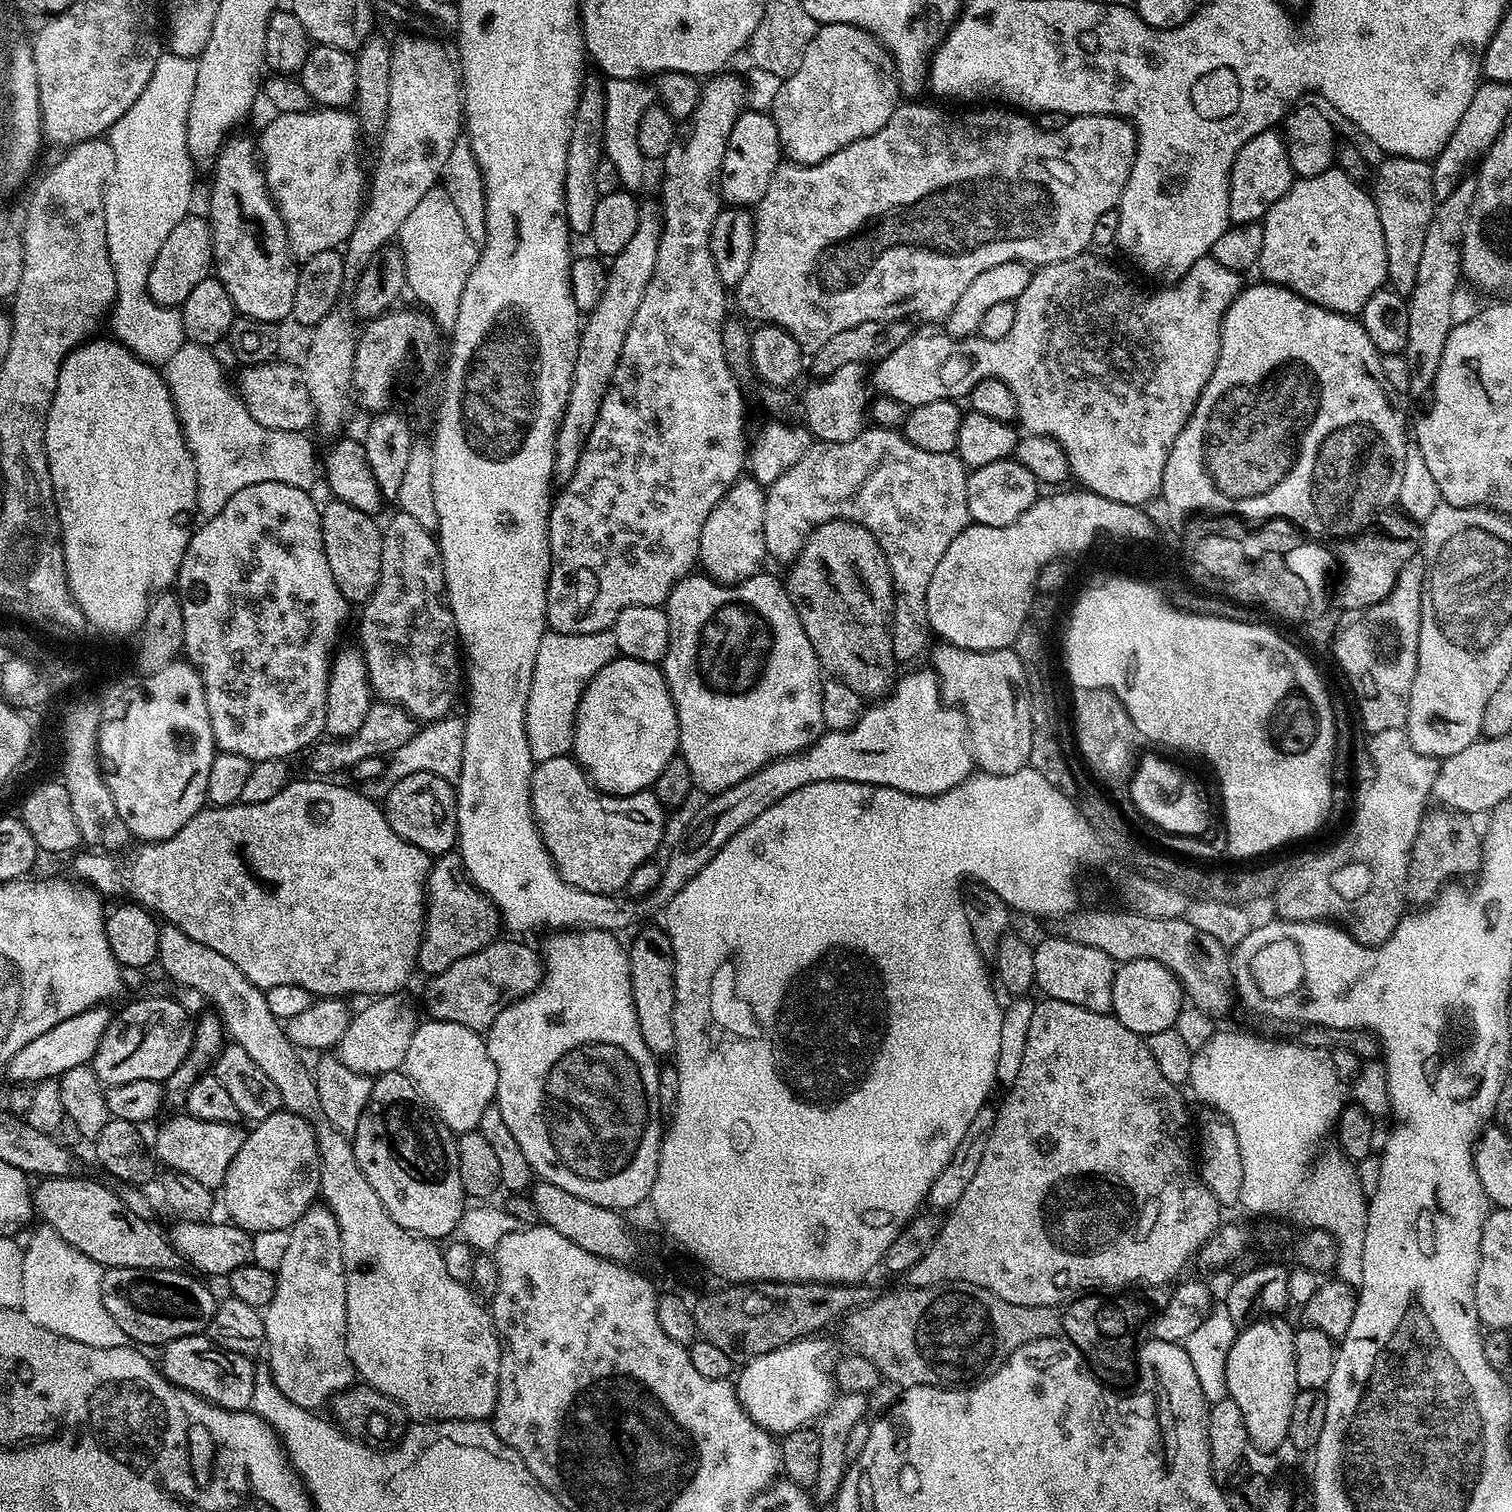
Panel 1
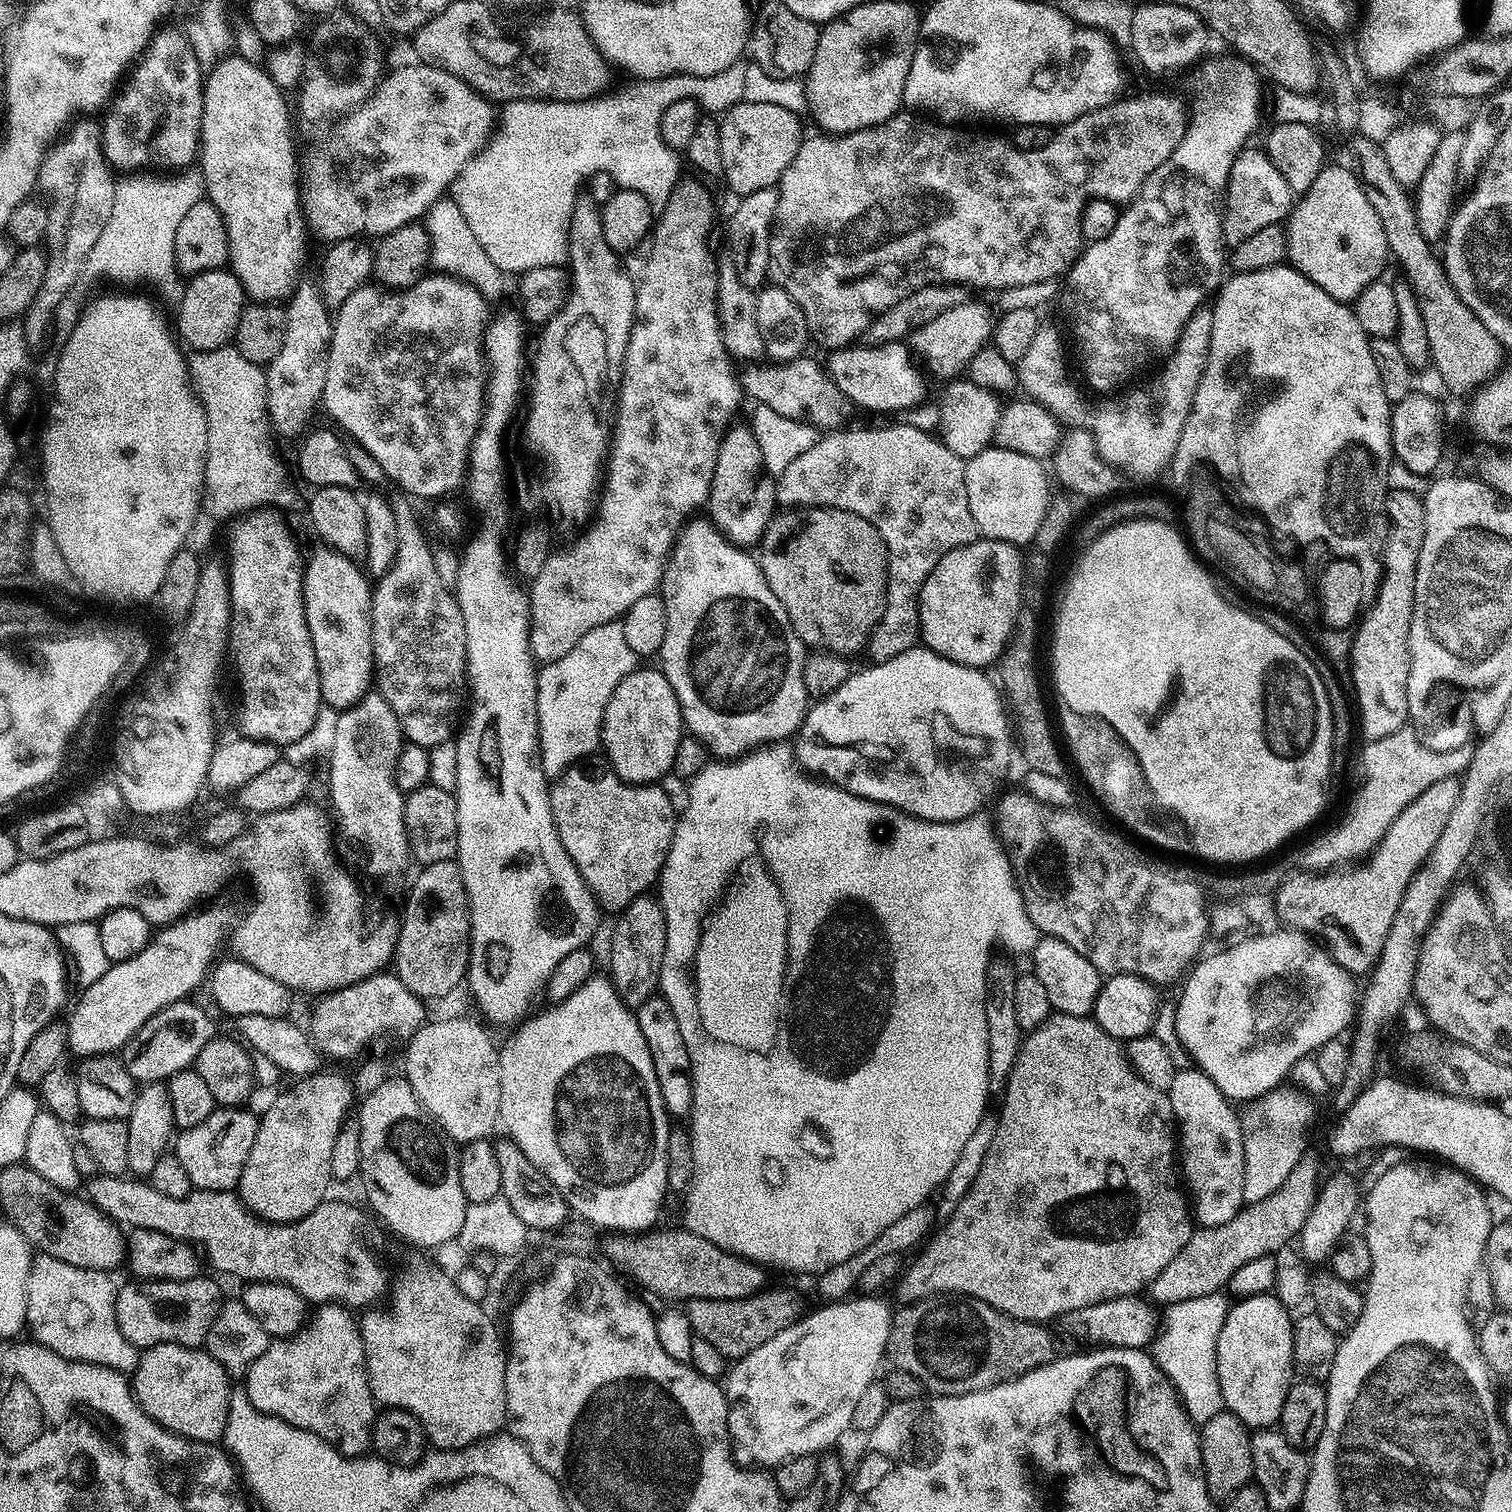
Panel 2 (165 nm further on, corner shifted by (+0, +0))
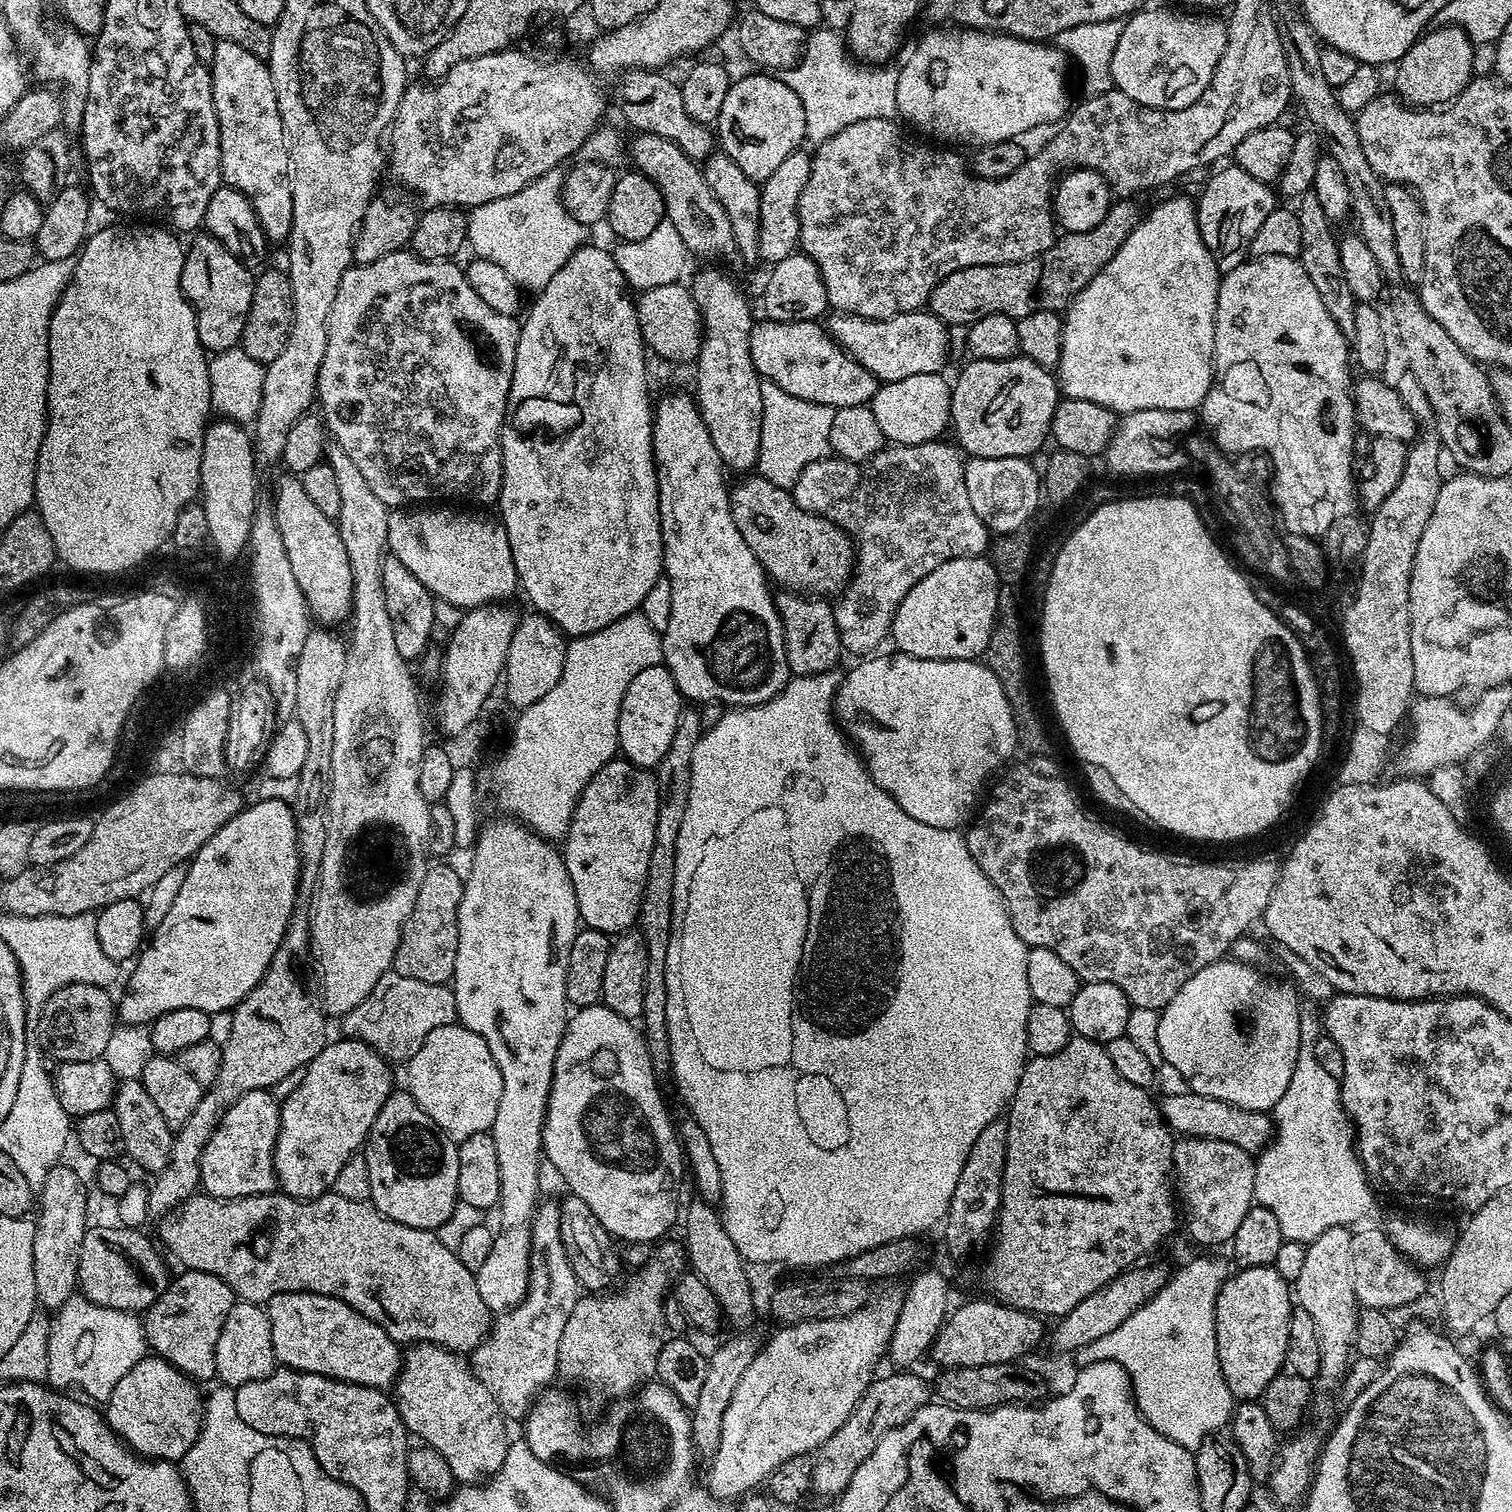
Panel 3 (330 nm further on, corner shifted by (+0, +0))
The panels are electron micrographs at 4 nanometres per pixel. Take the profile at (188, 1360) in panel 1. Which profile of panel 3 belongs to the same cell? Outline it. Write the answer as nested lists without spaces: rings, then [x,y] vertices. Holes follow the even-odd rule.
[[[155,1354],[130,1366],[114,1386],[114,1394],[106,1401],[106,1419],[112,1431],[127,1444],[137,1456],[150,1460],[183,1461],[194,1446],[204,1424],[205,1397],[200,1396],[197,1381],[184,1375]]]

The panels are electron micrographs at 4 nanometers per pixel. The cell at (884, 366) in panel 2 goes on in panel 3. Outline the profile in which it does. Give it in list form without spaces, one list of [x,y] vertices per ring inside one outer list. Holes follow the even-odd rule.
[[[767,318],[753,323],[750,334],[750,358],[757,376],[767,383],[794,394],[806,402],[818,402],[831,408],[845,408],[868,404],[876,392],[878,381],[870,370],[848,355],[835,340],[827,327],[815,320],[795,320],[783,324]]]

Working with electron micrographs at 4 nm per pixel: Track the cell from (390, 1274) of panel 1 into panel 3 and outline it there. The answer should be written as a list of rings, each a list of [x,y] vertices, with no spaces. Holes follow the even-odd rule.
[[[413,1343],[402,1356],[400,1374],[394,1385],[394,1403],[409,1433],[413,1437],[421,1436],[427,1447],[438,1450],[461,1485],[487,1481],[506,1462],[510,1443],[506,1417],[492,1391],[480,1381],[471,1363],[461,1353],[451,1352],[436,1344]]]

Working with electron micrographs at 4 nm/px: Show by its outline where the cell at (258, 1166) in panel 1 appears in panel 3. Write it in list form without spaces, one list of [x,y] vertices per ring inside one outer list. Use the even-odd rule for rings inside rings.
[[[339,1039],[333,1044],[332,1041],[325,1043],[318,1058],[303,1069],[300,1085],[288,1097],[283,1097],[280,1105],[280,1129],[274,1146],[276,1179],[283,1195],[296,1200],[313,1200],[331,1189],[334,1178],[338,1178],[338,1170],[342,1170],[348,1159],[361,1151],[374,1118],[378,1118],[378,1110],[382,1110],[382,1102],[386,1102],[394,1090],[389,1061],[361,1040]]]

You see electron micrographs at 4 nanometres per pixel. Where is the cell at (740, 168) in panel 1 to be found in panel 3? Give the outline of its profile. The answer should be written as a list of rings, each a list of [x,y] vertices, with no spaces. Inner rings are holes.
[[[756,74],[760,76],[744,76],[741,80],[733,79],[728,86],[726,102],[722,102],[722,110],[718,114],[714,125],[715,135],[718,137],[719,147],[746,174],[747,178],[755,182],[762,182],[778,170],[781,162],[786,162],[790,154],[794,154],[803,144],[807,137],[806,110],[803,109],[802,101],[794,90],[786,86],[776,74]]]

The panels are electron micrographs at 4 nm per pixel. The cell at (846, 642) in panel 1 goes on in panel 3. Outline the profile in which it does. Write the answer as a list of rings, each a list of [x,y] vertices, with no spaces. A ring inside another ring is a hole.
[[[748,474],[737,480],[740,481],[734,486],[731,485],[728,494],[734,526],[738,526],[738,534],[742,534],[746,546],[750,546],[765,573],[775,583],[777,580],[778,583],[784,584],[780,586],[787,591],[803,594],[809,598],[832,598],[843,593],[852,579],[856,566],[856,550],[852,537],[826,518],[802,510],[802,506],[798,506],[789,489],[771,484],[765,476]]]

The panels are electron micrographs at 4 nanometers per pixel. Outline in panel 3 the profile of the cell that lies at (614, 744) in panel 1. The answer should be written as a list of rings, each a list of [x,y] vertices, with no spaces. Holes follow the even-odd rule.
[[[663,663],[646,666],[646,670],[637,674],[634,682],[626,686],[618,714],[619,751],[623,759],[638,768],[655,769],[662,762],[666,750],[670,750],[670,741],[674,738],[681,711],[682,697],[670,670]]]

